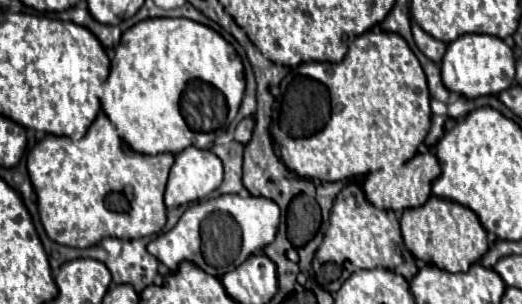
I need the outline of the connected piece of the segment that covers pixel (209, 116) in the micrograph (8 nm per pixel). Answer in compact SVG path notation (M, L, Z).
M146 18L146 20L134 24L132 28L128 28L122 34L122 40L120 40L120 44L116 48L116 56L112 60L110 76L106 80L104 94L102 94L100 102L102 102L102 110L106 112L106 116L116 126L118 136L124 142L128 142L132 150L136 150L140 154L160 154L160 152L178 154L188 146L208 148L208 144L214 142L214 138L220 134L220 130L224 130L232 122L232 116L236 116L236 112L240 108L240 102L242 102L242 94L244 94L244 66L242 66L242 60L236 54L236 50L218 32L214 32L212 28L208 28L208 26L200 24L200 22L188 20L188 18Z

